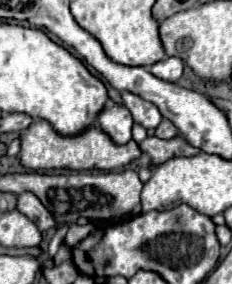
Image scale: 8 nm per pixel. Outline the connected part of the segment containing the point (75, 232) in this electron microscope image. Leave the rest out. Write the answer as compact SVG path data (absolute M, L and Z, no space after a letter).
M72 224L66 232L66 238L64 238L64 244L66 246L74 246L76 242L80 242L82 238L86 238L86 234L94 232L94 224L86 224L86 226L78 226L78 224Z

